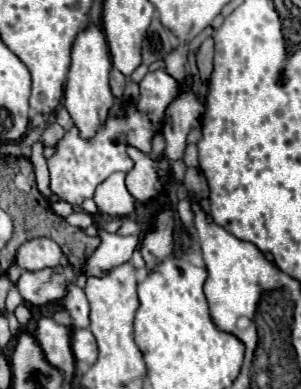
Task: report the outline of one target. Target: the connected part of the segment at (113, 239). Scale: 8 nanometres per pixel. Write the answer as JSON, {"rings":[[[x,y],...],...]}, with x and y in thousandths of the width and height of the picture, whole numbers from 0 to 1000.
{"rings":[[[312,566],[309,578],[322,586],[332,617],[332,632],[319,648],[286,668],[279,699],[292,710],[339,710],[365,689],[412,679],[439,663],[439,648],[452,643],[465,612],[458,607],[399,607],[399,602],[359,602],[339,591],[332,576]]]}

